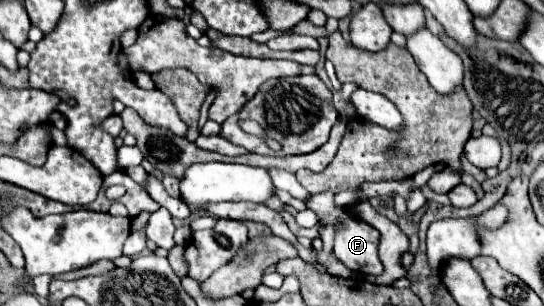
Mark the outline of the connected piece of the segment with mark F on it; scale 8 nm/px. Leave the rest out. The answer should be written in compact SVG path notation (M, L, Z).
M348 216L346 226L336 232L334 256L352 272L382 274L384 266L378 258L380 232L362 222L358 216Z

